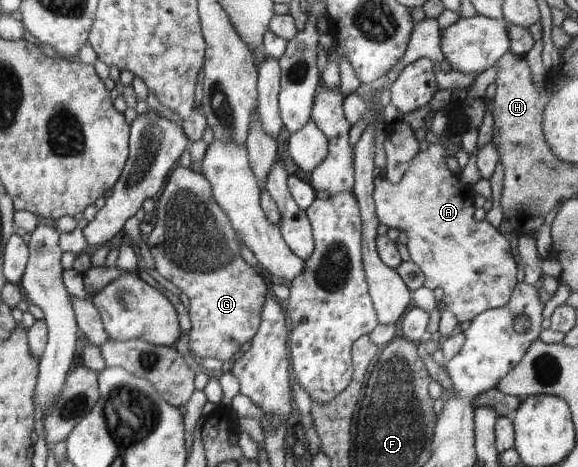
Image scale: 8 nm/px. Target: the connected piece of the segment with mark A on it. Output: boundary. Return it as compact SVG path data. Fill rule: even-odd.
M451 100L444 134L437 136L437 143L430 143L424 152L418 150L400 182L393 184L381 175L375 178L372 191L379 224L406 233L410 261L417 264L425 276L423 286L430 290L442 288L444 295L440 307L456 315L463 325L481 312L508 304L518 283L518 263L514 261L508 238L487 220L474 220L476 194L446 165L445 156L456 158L456 152L463 147L463 144L452 143L449 137L462 134L468 126L468 121L462 122L460 115L465 104L466 101Z

